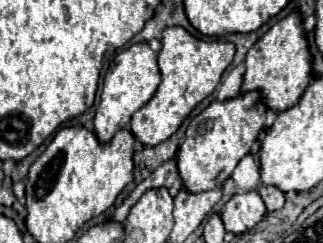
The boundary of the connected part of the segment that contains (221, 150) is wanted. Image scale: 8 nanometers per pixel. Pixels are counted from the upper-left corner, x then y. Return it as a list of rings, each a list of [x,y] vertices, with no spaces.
[[[259,92],[239,94],[227,102],[211,102],[201,114],[197,114],[185,132],[185,140],[177,152],[177,168],[181,176],[181,186],[191,194],[221,188],[231,176],[239,160],[249,154],[253,142],[263,130],[265,104]]]

